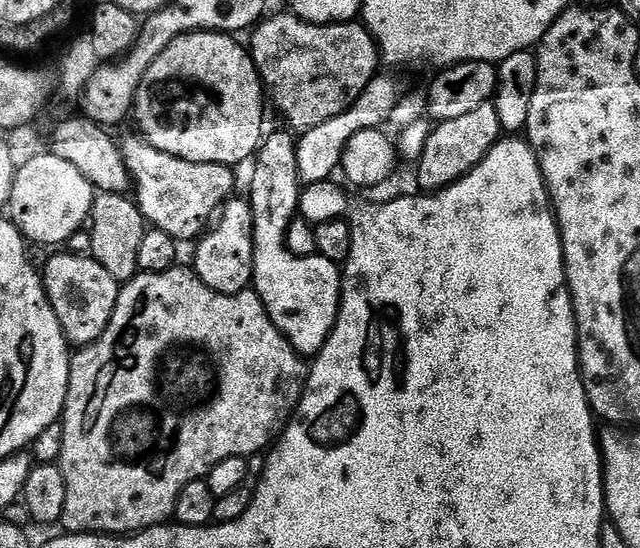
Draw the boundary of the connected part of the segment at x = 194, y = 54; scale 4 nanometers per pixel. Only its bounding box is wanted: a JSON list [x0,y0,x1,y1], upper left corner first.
[134,31,266,167]

